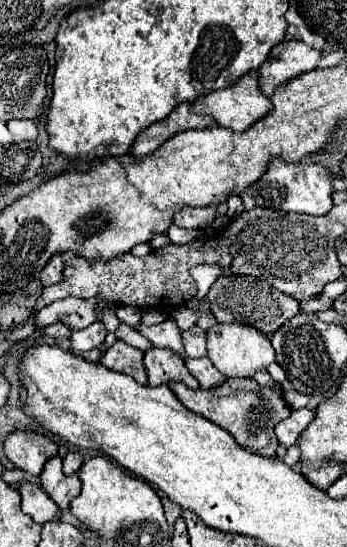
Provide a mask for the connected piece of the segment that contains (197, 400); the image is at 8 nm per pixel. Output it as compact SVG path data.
M230 377L212 389L188 389L182 381L172 381L170 389L190 411L226 429L240 447L248 449L250 453L264 455L264 457L276 455L278 439L270 425L278 425L282 419L290 415L290 407L284 401L284 393L278 383L274 387L262 387L248 377L236 377L236 379Z

